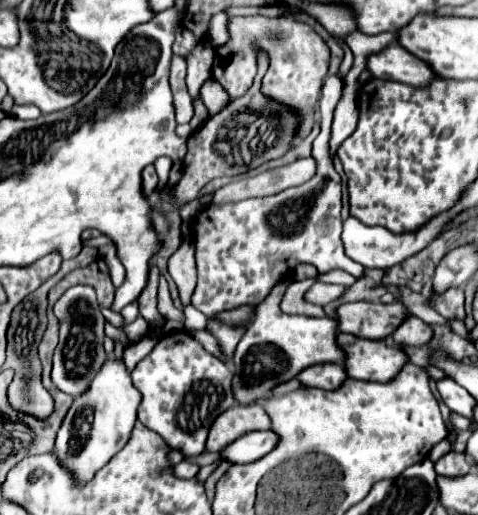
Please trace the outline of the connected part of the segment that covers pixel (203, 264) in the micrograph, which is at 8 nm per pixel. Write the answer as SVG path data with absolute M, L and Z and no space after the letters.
M339 74L329 76L319 102L321 132L311 148L317 172L309 182L273 196L205 206L195 214L191 238L197 260L197 288L191 304L207 318L243 304L261 304L277 282L293 276L297 264L313 264L321 274L341 268L355 278L363 276L363 266L347 258L341 246L341 178L329 154L333 110L341 92Z

